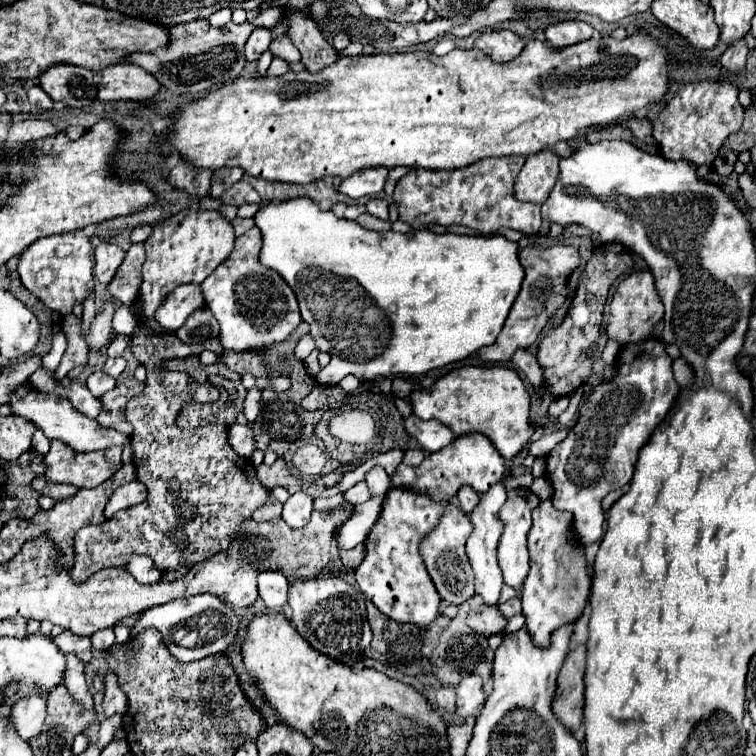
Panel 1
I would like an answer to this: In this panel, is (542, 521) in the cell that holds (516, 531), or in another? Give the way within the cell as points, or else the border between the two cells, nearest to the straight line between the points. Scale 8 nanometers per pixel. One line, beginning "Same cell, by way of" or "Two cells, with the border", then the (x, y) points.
Two cells, with the border (521, 592), (524, 580), (530, 571), (527, 535), (532, 527), (532, 512), (535, 510), (535, 507), (539, 506), (540, 500)

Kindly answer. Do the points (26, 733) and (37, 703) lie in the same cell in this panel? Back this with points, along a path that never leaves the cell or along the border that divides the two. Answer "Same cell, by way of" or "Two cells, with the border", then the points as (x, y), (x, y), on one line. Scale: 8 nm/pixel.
Same cell, by way of (28, 718)

